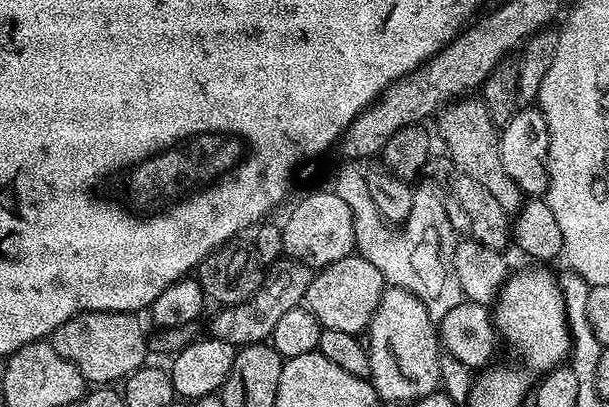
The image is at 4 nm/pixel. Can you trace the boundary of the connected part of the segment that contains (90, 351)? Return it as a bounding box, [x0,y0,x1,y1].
[49,312,149,386]

